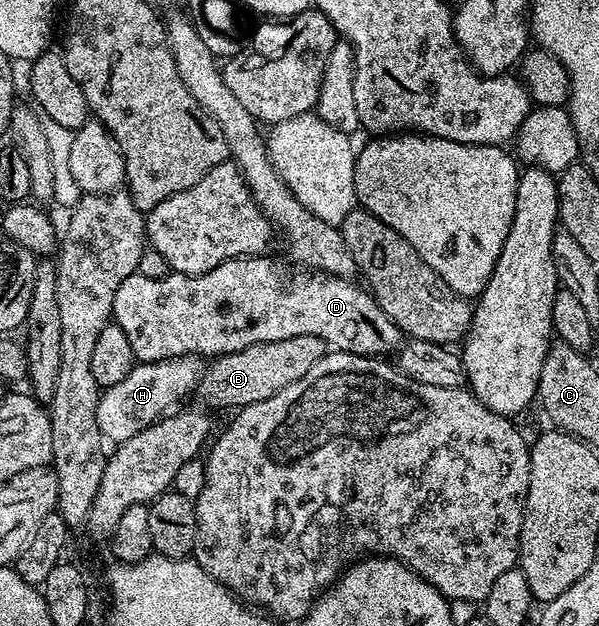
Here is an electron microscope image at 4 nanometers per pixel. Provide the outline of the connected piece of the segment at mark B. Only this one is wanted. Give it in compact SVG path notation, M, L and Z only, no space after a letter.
M297 335L293 339L281 339L273 343L257 343L253 347L245 347L241 351L225 353L214 358L204 368L203 377L197 386L202 404L216 405L219 409L238 411L245 405L261 403L261 399L269 399L269 395L277 395L289 383L297 383L301 375L311 370L329 351L326 341L314 335Z

